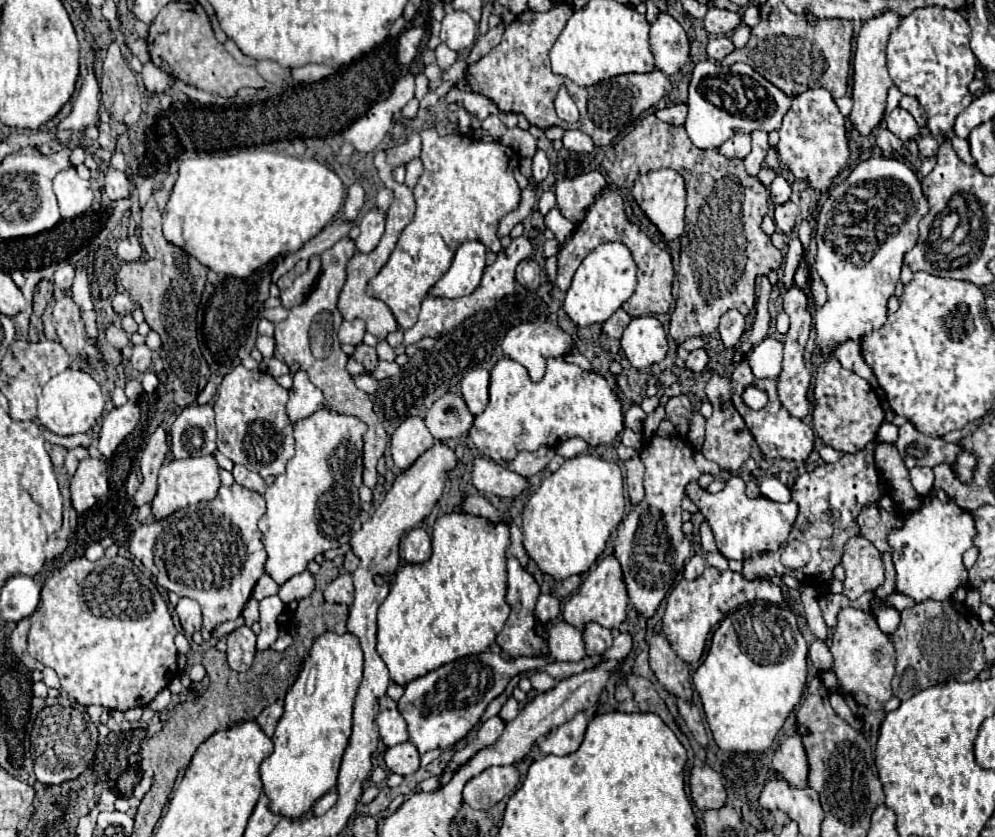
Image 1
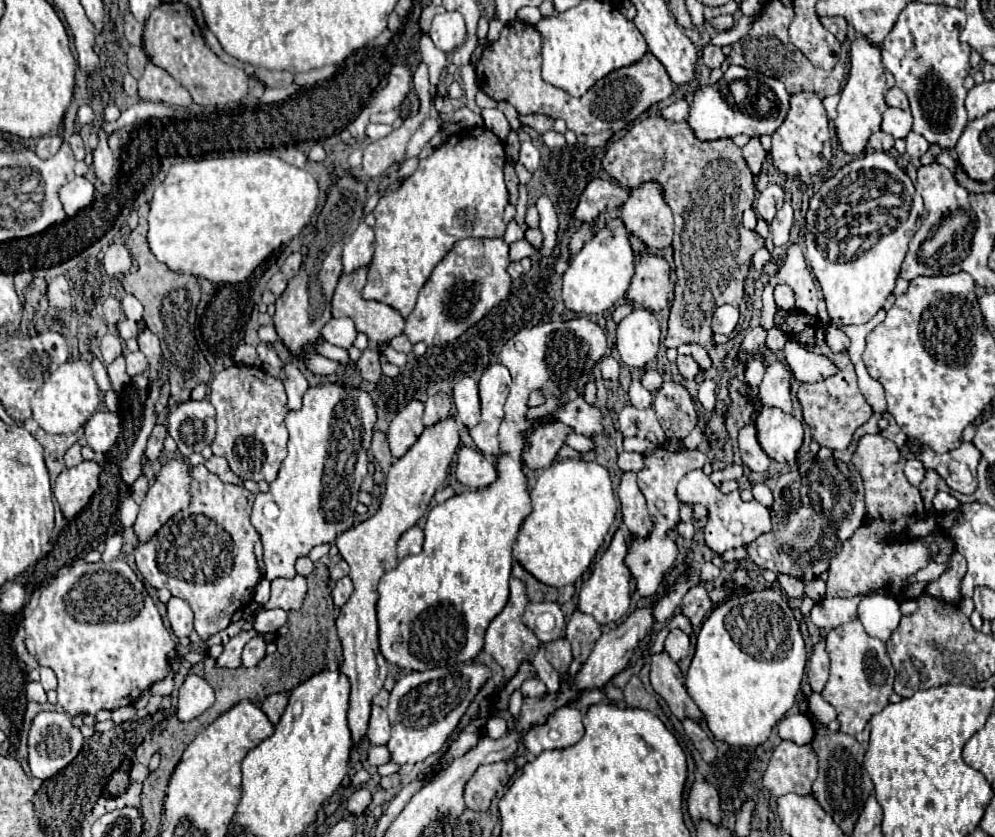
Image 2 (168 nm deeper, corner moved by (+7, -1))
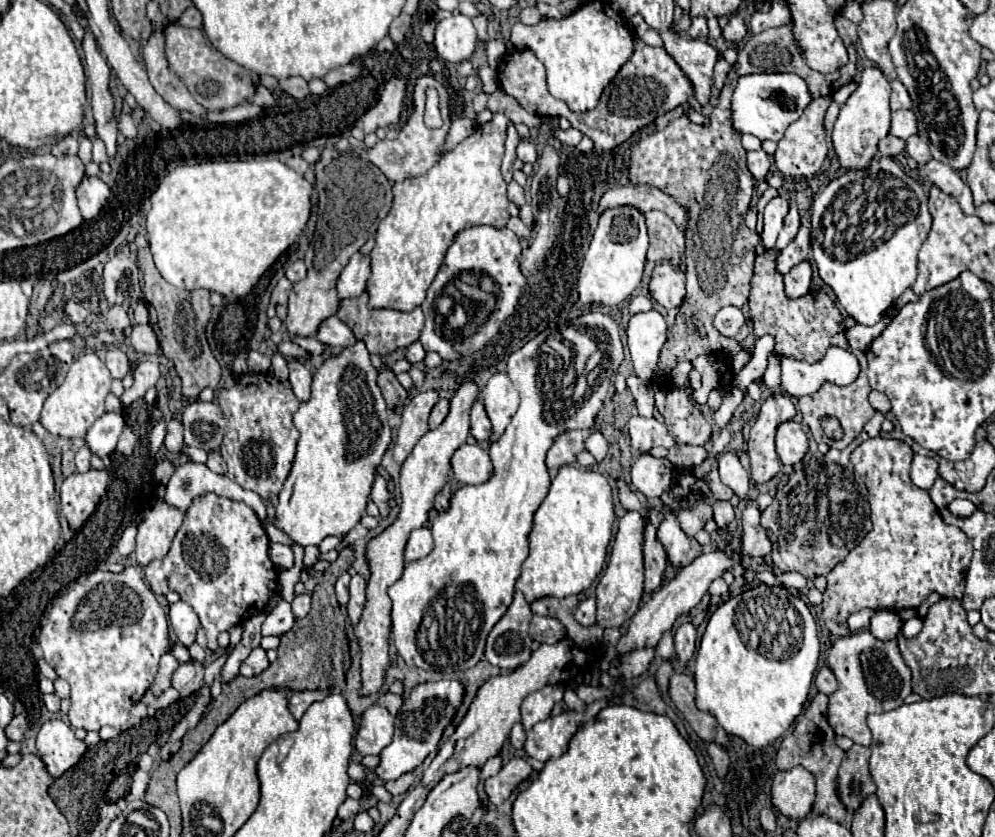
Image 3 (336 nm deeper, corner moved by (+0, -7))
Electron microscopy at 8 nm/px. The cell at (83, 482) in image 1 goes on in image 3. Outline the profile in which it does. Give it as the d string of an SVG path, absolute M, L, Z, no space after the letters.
M90 469L88 473L74 473L62 483L62 515L68 519L72 531L80 529L84 521L94 513L100 497L107 491L110 479L107 471Z

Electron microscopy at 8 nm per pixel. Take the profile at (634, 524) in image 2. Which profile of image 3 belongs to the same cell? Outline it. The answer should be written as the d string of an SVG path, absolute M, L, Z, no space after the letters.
M646 519L644 529L644 575L646 575L646 591L654 591L662 585L662 573L666 569L666 551L656 537L656 527L650 519Z

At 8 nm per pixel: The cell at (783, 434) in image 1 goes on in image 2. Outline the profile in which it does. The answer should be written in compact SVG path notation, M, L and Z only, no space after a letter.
M761 407L755 425L759 443L769 459L781 465L795 463L795 455L803 443L805 426L802 421L779 409Z

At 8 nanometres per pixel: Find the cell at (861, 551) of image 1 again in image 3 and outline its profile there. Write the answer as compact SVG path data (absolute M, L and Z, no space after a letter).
M874 437L864 443L860 443L852 455L850 461L861 475L866 487L868 487L868 499L870 499L870 519L872 519L872 531L860 541L856 549L848 553L844 561L840 561L828 575L828 587L824 591L824 623L830 629L832 635L844 637L848 635L846 619L850 613L856 613L864 607L870 609L882 609L888 607L892 611L900 611L904 607L916 609L930 593L940 593L942 597L956 597L962 599L964 587L966 587L966 575L964 571L970 565L972 549L968 537L952 525L946 525L936 509L936 505L930 501L928 491L918 489L910 479L910 465L912 465L912 449L904 441L894 439L882 439Z

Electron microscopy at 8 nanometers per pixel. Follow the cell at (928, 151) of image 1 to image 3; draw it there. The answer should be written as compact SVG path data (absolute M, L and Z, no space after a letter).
M912 135L910 139L906 139L906 153L908 153L912 159L916 159L920 165L924 165L926 161L932 159L930 147L928 147L918 135Z

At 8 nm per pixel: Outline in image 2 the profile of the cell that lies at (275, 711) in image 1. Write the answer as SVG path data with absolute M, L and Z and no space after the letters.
M275 693L275 695L269 695L263 703L261 703L261 709L267 713L269 721L273 725L277 725L279 717L283 715L285 707L287 707L287 701L289 701L289 695L291 693Z

